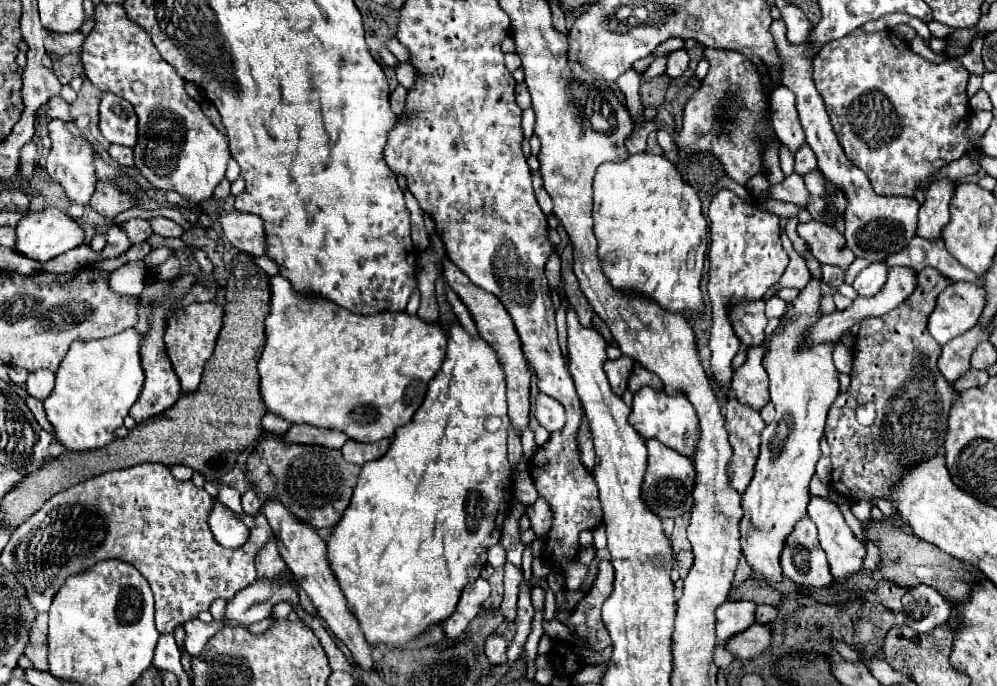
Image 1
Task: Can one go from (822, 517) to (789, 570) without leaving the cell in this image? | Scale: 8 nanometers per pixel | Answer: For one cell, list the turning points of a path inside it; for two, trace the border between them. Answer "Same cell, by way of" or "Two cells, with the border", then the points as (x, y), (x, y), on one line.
Two cells, with the border (807, 517), (812, 519), (817, 528), (818, 542), (826, 553), (830, 574), (834, 577), (835, 582)

